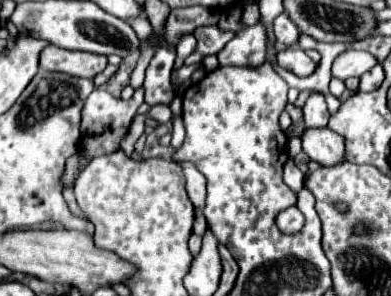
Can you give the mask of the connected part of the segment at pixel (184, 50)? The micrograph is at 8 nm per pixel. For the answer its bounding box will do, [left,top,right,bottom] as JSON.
[173,34,196,69]

